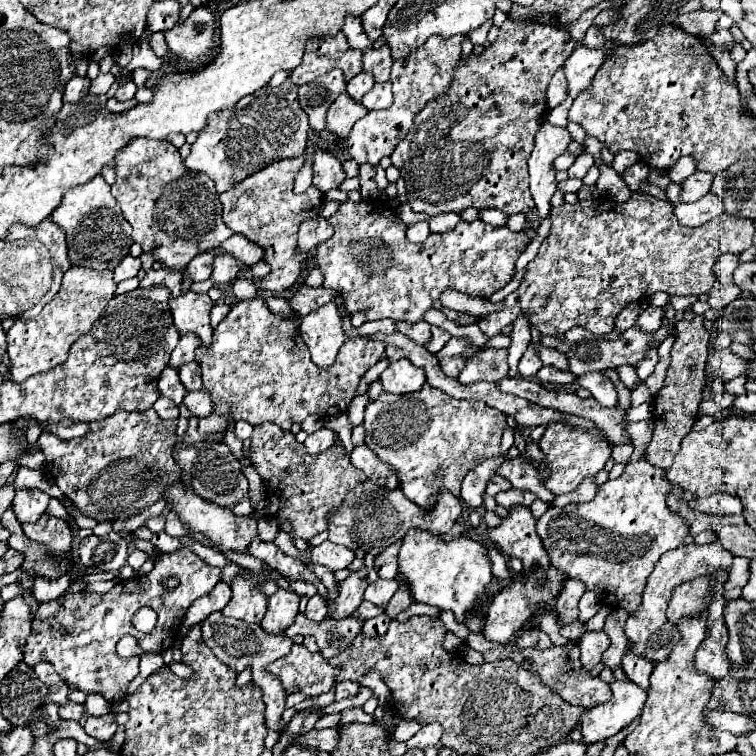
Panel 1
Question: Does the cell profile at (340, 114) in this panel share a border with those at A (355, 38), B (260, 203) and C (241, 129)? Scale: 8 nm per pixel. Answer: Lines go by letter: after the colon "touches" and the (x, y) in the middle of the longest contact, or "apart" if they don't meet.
A: apart
B: apart
C: apart

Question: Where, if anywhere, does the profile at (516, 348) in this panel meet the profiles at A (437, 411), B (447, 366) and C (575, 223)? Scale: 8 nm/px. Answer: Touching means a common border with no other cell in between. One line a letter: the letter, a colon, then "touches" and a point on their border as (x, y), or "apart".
A: apart
B: apart
C: touches (526, 318)

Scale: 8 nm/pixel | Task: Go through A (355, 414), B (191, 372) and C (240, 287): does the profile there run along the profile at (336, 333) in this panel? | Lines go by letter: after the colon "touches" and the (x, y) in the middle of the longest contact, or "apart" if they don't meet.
A: apart
B: apart
C: apart

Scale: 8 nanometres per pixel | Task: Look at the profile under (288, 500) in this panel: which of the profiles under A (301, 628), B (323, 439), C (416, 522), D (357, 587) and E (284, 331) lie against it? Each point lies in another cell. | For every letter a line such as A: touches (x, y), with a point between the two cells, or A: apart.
A: apart
B: touches (319, 453)
C: touches (340, 504)
D: apart
E: touches (274, 423)

